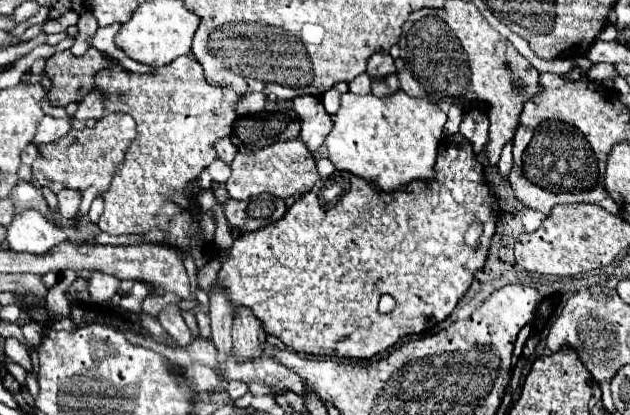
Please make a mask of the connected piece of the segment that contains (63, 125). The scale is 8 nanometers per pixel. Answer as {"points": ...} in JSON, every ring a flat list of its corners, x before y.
{"points":[[45,116,37,128,37,134,33,138,33,144,43,144,43,142,53,142,55,138,63,136,69,132,71,126,65,120,57,120,53,116]]}

